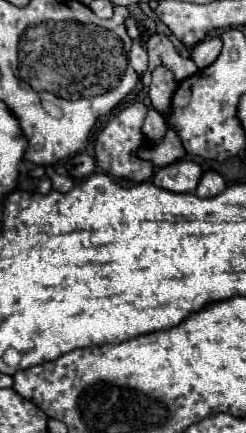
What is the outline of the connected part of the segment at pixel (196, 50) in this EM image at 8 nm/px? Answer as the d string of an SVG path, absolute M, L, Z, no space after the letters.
M208 36L208 38L204 38L202 42L198 42L198 44L192 48L190 58L192 58L194 64L202 70L202 68L210 66L210 64L218 58L220 46L222 46L222 42L220 42L218 36Z

